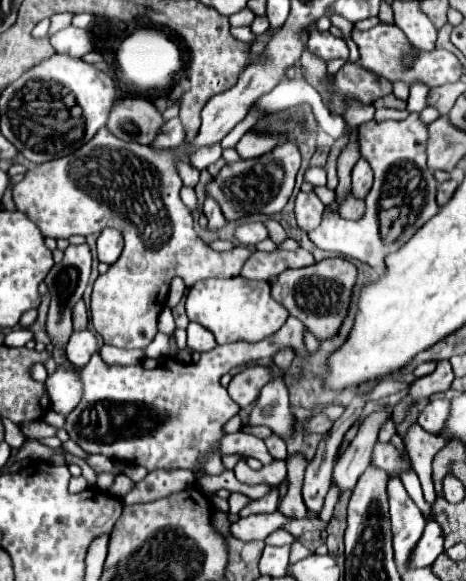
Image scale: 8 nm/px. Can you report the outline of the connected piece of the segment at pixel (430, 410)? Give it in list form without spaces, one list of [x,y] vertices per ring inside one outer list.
[[[433,399],[419,415],[419,425],[427,433],[437,435],[437,431],[441,431],[441,427],[445,427],[447,417],[449,417],[449,401],[447,399]]]

